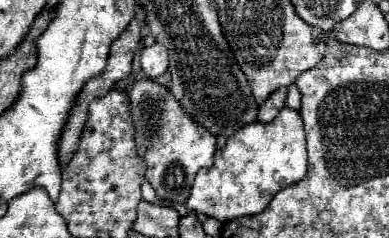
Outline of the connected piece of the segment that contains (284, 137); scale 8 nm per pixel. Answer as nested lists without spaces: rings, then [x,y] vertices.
[[[284,106],[274,122],[254,122],[244,126],[226,142],[222,152],[216,152],[212,168],[196,174],[186,208],[220,222],[260,214],[282,188],[292,186],[306,176],[306,164],[308,158],[302,118],[296,110]]]

